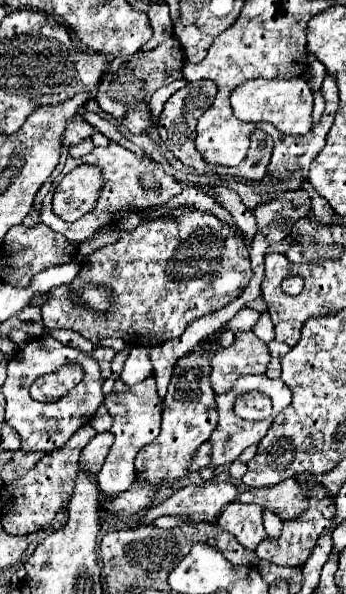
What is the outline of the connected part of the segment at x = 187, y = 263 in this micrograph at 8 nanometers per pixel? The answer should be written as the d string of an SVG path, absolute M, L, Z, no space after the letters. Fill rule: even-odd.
M194 209L182 215L182 219L148 219L134 231L124 231L114 245L106 245L96 253L88 255L74 283L54 287L54 291L50 291L48 303L42 307L42 319L44 327L48 329L72 329L78 331L82 337L90 339L92 343L98 343L98 339L104 337L120 337L132 347L154 347L180 337L188 323L192 323L194 319L214 313L232 303L238 295L242 295L240 289L244 289L250 279L250 257L242 237L210 213ZM90 283L112 289L114 311L94 311L88 305L70 299L70 289L80 291L84 285Z

